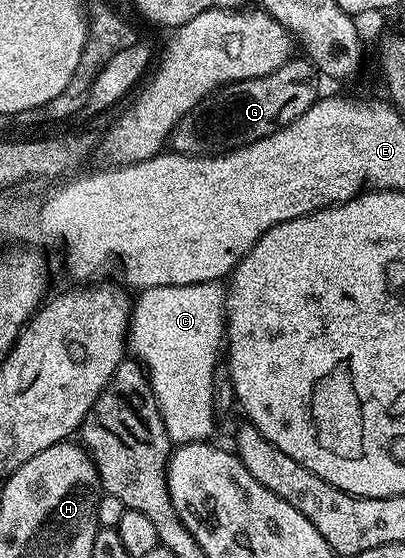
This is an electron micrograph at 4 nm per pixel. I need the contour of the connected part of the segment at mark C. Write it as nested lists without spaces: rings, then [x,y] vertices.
[[[220,282],[159,286],[135,295],[126,346],[148,375],[173,443],[207,442],[213,437],[216,406],[212,403],[212,385],[225,338],[226,290]]]

